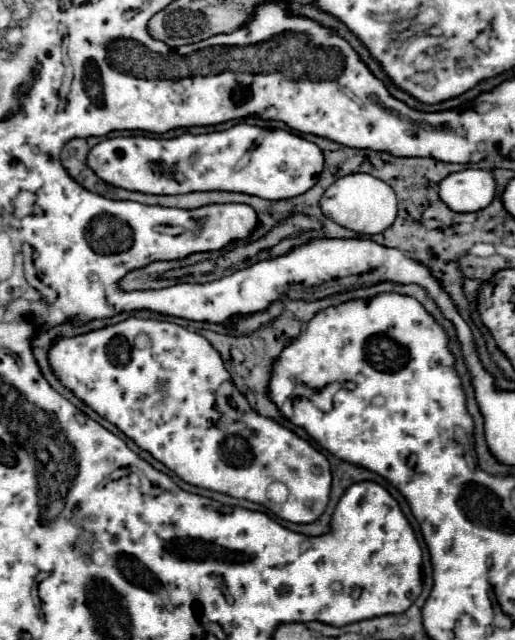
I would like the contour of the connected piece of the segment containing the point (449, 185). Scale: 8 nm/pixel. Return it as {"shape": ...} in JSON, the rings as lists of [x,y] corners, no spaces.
{"shape":[[[465,169],[447,175],[439,183],[441,201],[457,213],[473,213],[491,203],[495,195],[495,181],[491,171]]]}

